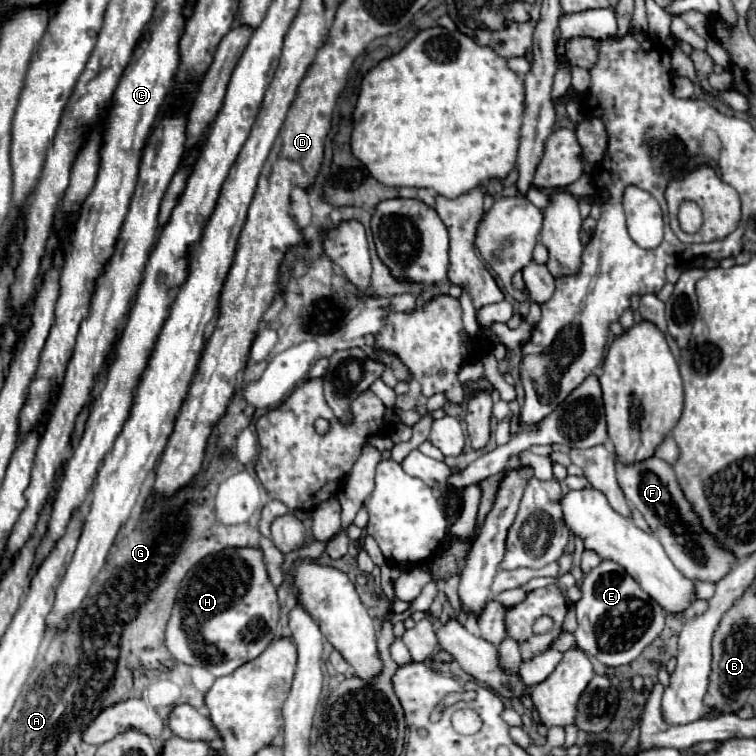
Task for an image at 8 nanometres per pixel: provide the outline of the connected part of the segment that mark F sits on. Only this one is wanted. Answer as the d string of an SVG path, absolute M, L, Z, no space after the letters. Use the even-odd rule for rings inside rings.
M649 457L637 463L621 463L615 459L617 481L627 501L645 517L655 537L665 547L673 565L689 579L717 583L729 573L729 567L735 563L733 553L721 549L717 541L701 527L697 515L691 511L691 505L683 497L683 491L675 479L675 473L669 463L659 457Z

